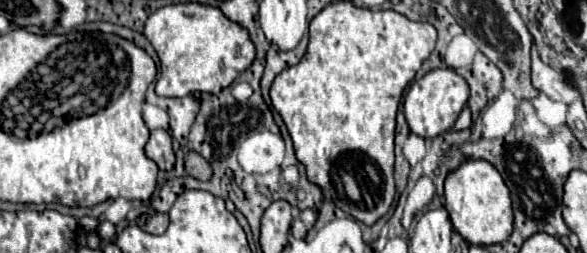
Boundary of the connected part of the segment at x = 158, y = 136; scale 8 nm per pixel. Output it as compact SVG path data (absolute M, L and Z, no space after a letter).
M153 130L145 146L145 154L155 160L161 170L173 170L175 152L171 148L171 134L167 130Z

